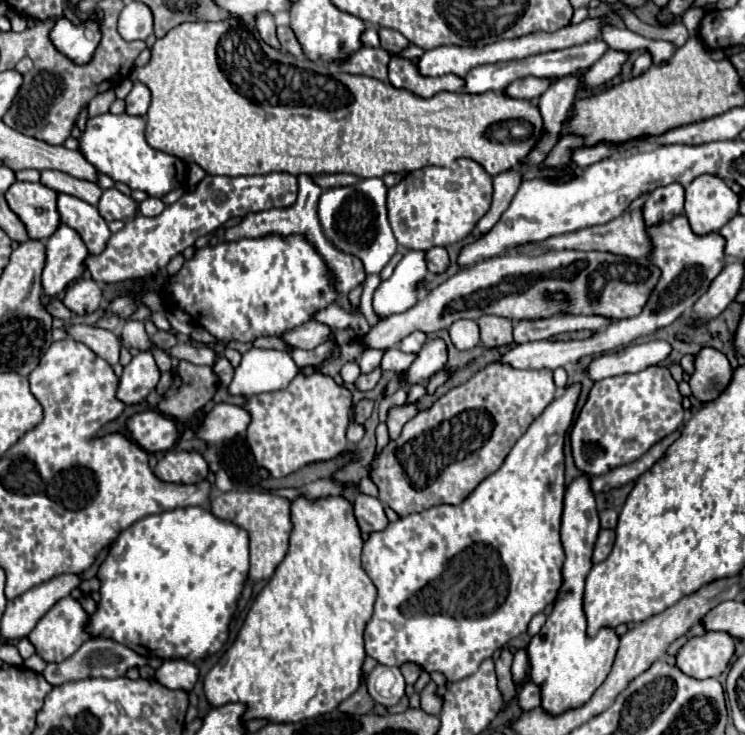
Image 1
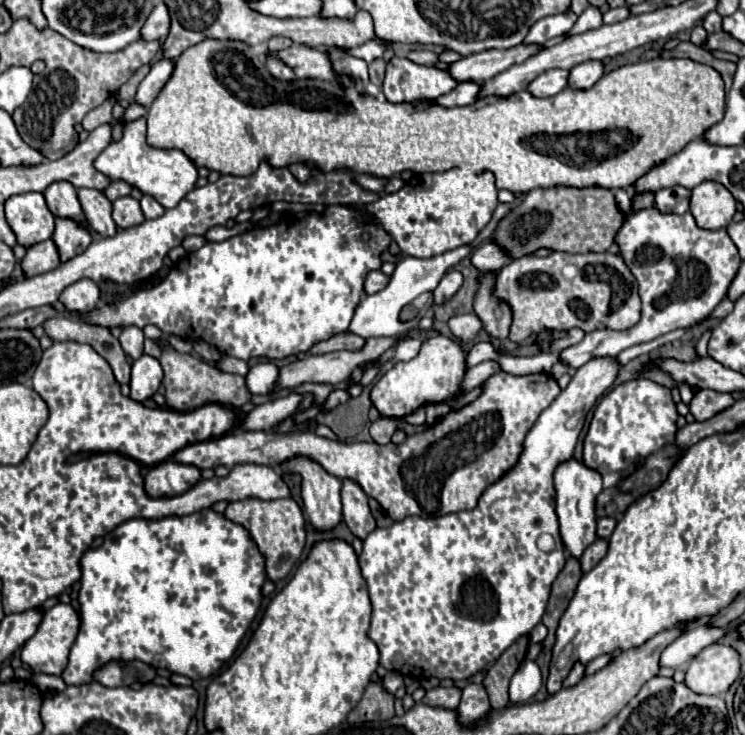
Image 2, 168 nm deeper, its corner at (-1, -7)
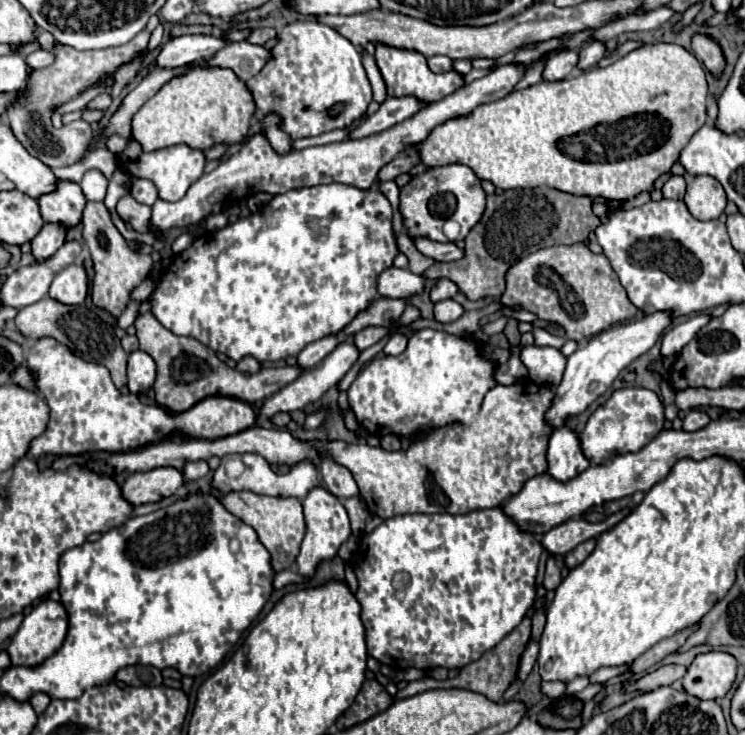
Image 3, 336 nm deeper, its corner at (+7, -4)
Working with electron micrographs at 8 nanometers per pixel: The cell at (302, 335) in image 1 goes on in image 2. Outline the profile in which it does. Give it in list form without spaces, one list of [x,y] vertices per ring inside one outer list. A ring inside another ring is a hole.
[[[339,332],[333,334],[327,340],[321,340],[309,348],[309,354],[327,354],[335,350],[359,350],[365,344],[365,338],[351,334],[351,332]]]

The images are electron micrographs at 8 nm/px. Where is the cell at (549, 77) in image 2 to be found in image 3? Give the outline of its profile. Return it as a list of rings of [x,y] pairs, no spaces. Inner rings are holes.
[[[573,49],[573,51],[563,51],[563,53],[557,53],[553,59],[549,59],[547,67],[545,67],[545,79],[547,81],[561,81],[561,79],[567,79],[573,75],[575,67],[577,67],[577,61],[579,61],[579,53]]]

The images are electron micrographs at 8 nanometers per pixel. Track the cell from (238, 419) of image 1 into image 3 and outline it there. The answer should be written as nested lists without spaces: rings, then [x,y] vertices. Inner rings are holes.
[[[343,341],[339,343],[315,369],[309,369],[309,371],[303,371],[293,383],[289,383],[287,387],[283,387],[281,391],[277,391],[275,395],[271,395],[269,399],[265,399],[263,407],[261,407],[261,413],[267,415],[267,417],[273,417],[275,413],[279,411],[297,411],[297,409],[303,409],[307,403],[313,403],[317,401],[325,391],[329,391],[331,387],[335,387],[343,375],[355,365],[355,361],[359,359],[359,349],[355,347],[353,341]]]

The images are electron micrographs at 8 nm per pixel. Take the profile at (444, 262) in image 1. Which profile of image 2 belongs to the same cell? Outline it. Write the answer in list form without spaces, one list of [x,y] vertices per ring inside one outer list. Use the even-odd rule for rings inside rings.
[[[449,270],[449,272],[441,278],[441,282],[439,282],[439,286],[437,286],[435,302],[437,302],[437,304],[441,304],[441,302],[449,300],[449,298],[459,290],[461,282],[463,282],[461,272],[457,272],[457,270]]]

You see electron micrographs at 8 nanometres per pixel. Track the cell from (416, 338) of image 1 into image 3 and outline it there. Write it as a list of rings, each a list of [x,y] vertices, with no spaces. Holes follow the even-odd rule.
[[[391,333],[385,343],[385,355],[401,355],[407,347],[407,337],[403,333]]]

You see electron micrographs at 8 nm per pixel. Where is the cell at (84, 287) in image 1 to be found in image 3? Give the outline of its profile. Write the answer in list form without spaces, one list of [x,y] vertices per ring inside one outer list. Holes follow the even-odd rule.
[[[69,265],[59,271],[49,287],[49,297],[65,303],[65,305],[81,305],[87,297],[89,283],[85,269],[81,265]]]

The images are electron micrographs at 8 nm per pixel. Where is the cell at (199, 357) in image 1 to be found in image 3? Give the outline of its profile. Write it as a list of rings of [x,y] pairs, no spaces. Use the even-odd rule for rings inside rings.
[[[245,357],[237,363],[237,371],[245,371],[245,373],[257,373],[261,369],[261,363],[253,357]]]

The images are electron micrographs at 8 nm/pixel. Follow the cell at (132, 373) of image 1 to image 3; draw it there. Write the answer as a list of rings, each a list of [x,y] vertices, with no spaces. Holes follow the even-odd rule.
[[[133,351],[129,355],[129,391],[139,393],[155,383],[155,361],[145,351]]]

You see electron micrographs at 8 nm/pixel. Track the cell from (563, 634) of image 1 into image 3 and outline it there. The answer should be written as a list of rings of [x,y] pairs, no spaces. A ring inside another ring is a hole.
[[[559,427],[553,431],[547,449],[549,469],[547,473],[555,479],[573,479],[591,465],[591,461],[583,455],[579,433],[571,427]]]

